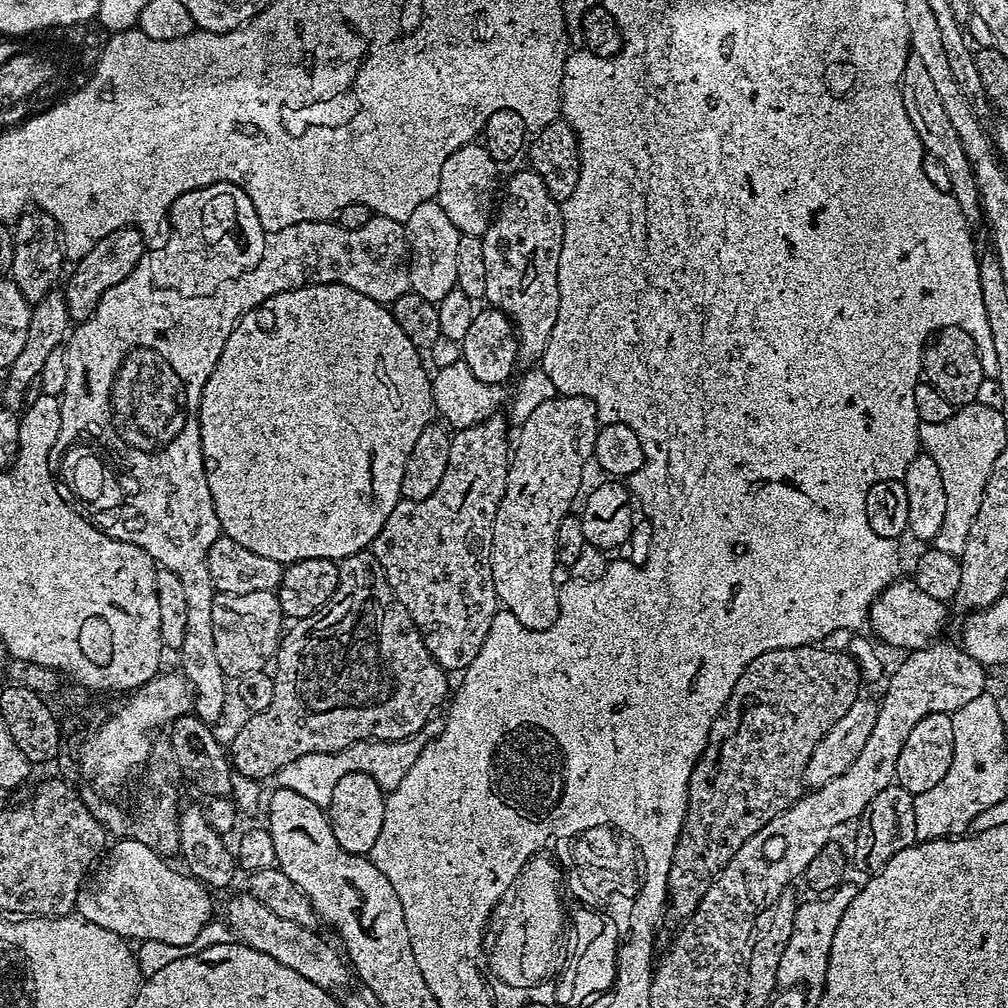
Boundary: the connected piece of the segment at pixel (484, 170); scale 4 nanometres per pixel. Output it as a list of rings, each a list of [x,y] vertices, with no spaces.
[[[473,142],[454,150],[454,154],[450,154],[450,158],[446,158],[446,162],[442,162],[442,174],[438,178],[438,190],[435,199],[440,201],[442,210],[446,210],[450,222],[454,222],[454,226],[458,226],[461,234],[483,237],[484,231],[491,224],[494,215],[492,195],[495,192],[497,195],[498,192],[498,184],[496,188],[496,170],[498,170],[498,164],[490,156],[484,144],[480,142]]]

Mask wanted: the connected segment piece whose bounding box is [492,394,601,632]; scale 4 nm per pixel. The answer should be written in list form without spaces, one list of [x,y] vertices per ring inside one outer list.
[[[557,395],[553,400],[542,402],[534,414],[519,425],[520,437],[515,437],[514,451],[510,456],[506,490],[498,506],[498,514],[492,527],[492,573],[496,599],[522,626],[532,632],[541,632],[554,622],[560,613],[560,593],[556,580],[556,539],[558,522],[573,511],[572,499],[579,497],[580,483],[584,480],[584,467],[593,459],[596,433],[601,428],[596,417],[594,402],[585,396]]]

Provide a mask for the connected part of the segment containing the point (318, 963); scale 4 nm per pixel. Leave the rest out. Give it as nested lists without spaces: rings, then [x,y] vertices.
[[[251,894],[232,896],[228,900],[228,917],[226,923],[233,929],[239,943],[249,944],[262,954],[270,954],[282,966],[290,966],[302,978],[314,982],[314,986],[322,986],[329,990],[337,990],[350,976],[350,964],[343,955],[340,956],[319,936],[319,931],[303,928],[298,922],[289,922],[287,918],[278,918],[274,910],[266,910],[262,902],[258,902]]]

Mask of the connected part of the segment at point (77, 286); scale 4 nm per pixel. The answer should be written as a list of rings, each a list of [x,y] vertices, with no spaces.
[[[129,226],[106,234],[106,238],[102,238],[102,242],[98,242],[94,246],[94,250],[90,250],[75,261],[73,268],[76,269],[69,274],[68,285],[63,285],[62,288],[66,308],[72,321],[88,320],[90,314],[94,314],[94,310],[98,310],[98,302],[102,298],[102,294],[106,294],[106,290],[110,290],[110,286],[118,286],[118,282],[130,278],[134,269],[140,267],[140,260],[144,257],[145,251],[142,234],[137,228]]]

